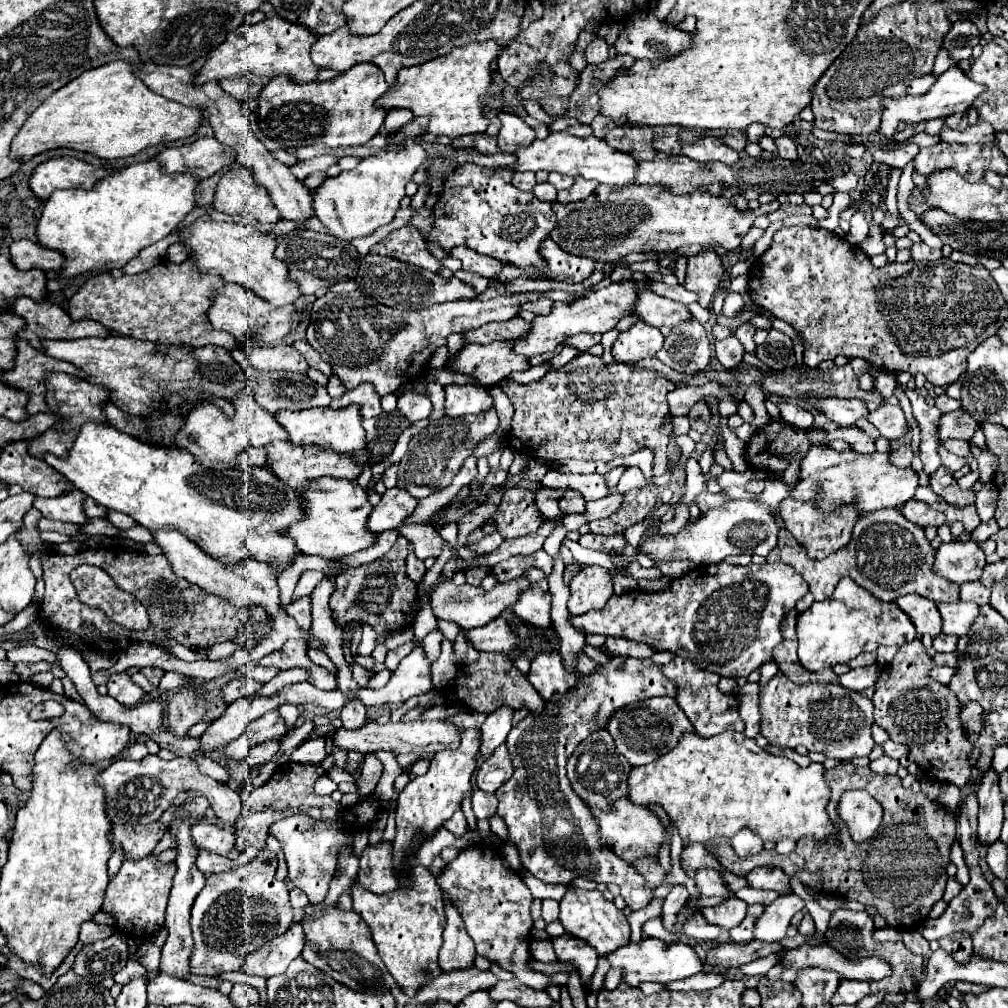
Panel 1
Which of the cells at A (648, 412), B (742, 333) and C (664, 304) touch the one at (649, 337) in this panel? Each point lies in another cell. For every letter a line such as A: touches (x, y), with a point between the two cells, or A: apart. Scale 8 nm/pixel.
A: touches (624, 363)
B: apart
C: touches (649, 324)

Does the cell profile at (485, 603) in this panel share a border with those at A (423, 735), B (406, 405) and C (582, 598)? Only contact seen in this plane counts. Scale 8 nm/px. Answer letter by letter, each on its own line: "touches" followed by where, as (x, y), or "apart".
A: apart
B: apart
C: apart

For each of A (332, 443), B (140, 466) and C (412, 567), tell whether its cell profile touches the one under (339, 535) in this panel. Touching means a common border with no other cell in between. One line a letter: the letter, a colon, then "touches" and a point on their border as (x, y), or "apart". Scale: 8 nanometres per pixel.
A: apart
B: touches (292, 523)
C: apart

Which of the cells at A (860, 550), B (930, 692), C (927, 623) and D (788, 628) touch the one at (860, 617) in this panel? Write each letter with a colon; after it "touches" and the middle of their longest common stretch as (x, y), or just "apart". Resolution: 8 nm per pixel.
A: touches (857, 585)
B: touches (908, 641)
C: touches (907, 615)
D: touches (795, 625)

